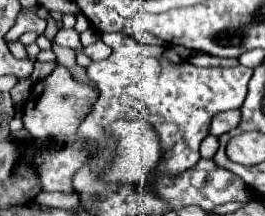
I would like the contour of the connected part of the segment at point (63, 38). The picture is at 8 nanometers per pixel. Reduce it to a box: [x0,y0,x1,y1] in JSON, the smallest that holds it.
[54,28,82,50]

